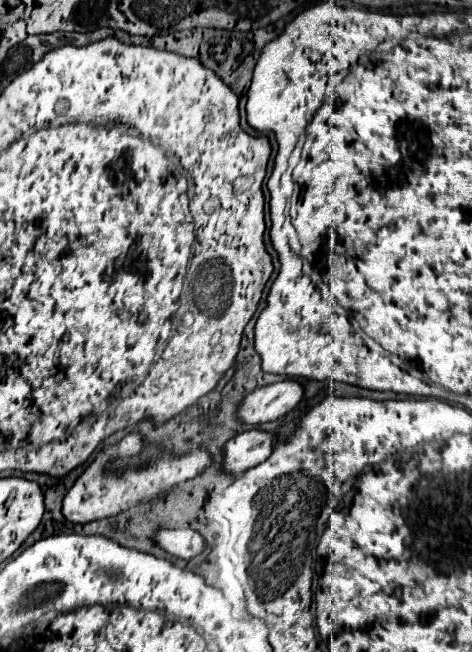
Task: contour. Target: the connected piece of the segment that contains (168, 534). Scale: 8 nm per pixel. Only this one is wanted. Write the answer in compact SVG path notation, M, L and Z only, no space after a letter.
M158 530L154 536L156 544L162 546L168 554L190 560L204 550L204 538L196 530Z

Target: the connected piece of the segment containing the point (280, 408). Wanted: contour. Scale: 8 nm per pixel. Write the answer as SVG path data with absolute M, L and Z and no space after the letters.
M282 380L248 394L238 406L238 418L244 424L272 422L290 412L304 398L304 386L296 380Z

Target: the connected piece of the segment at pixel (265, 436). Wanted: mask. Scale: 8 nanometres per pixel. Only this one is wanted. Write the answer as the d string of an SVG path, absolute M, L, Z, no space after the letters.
M246 430L226 442L224 448L224 470L230 474L246 472L248 468L264 462L274 446L276 434L264 430Z

